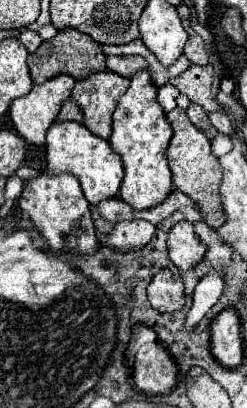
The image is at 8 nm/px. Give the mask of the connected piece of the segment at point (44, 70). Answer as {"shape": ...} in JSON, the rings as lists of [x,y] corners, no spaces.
{"shape":[[[61,30],[53,40],[43,42],[37,52],[29,54],[29,70],[31,70],[31,78],[35,84],[43,84],[45,80],[51,80],[55,76],[61,74],[69,74],[75,80],[83,80],[89,74],[101,72],[105,70],[105,54],[103,54],[103,46],[97,44],[95,40],[91,40],[91,36],[79,32],[79,30]]]}

